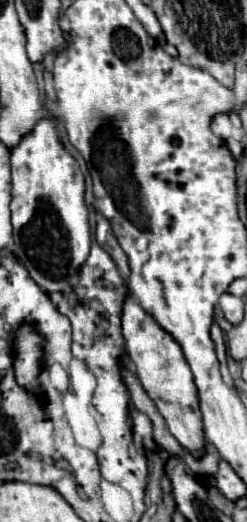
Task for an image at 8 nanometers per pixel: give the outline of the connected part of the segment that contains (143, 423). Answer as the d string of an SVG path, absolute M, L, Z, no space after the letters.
M133 412L133 414L131 414L131 424L133 424L133 432L143 438L143 446L145 446L147 450L157 450L157 446L155 446L155 442L153 442L151 420L149 420L145 414L141 414L141 412Z

